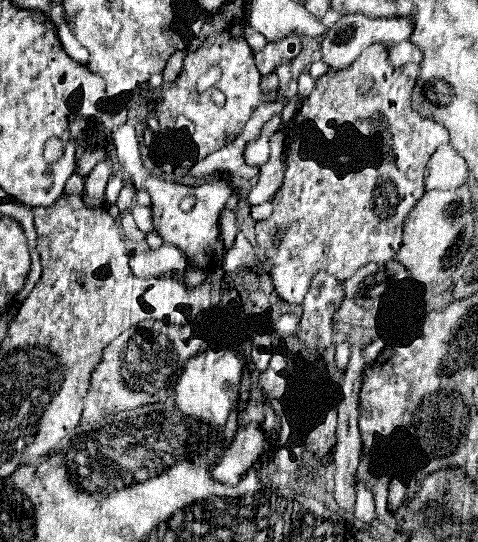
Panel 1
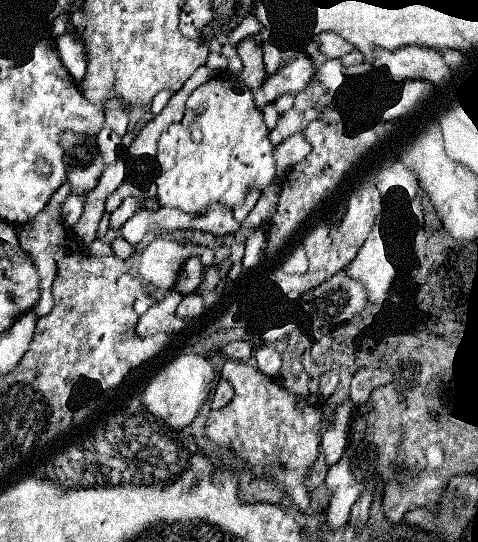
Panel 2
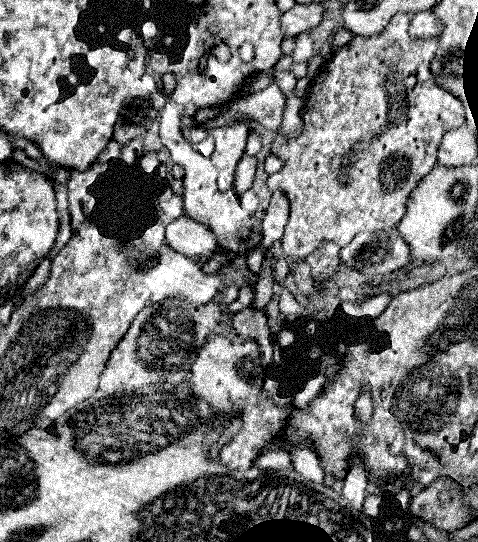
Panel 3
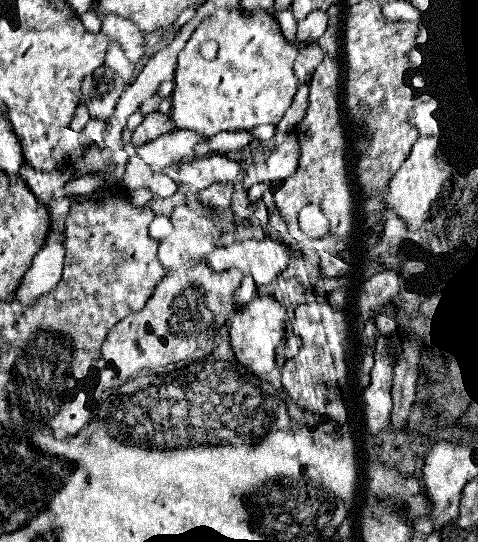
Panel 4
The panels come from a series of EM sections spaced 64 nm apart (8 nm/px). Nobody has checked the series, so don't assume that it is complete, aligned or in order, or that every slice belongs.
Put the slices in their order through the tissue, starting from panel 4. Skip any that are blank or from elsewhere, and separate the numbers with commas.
4, 2, 1, 3

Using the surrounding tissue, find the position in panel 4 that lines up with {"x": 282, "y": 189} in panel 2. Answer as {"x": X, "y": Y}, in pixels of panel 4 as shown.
{"x": 310, "y": 94}

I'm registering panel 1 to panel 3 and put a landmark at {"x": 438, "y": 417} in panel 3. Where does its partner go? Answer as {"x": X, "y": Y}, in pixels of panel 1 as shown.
{"x": 452, "y": 443}

